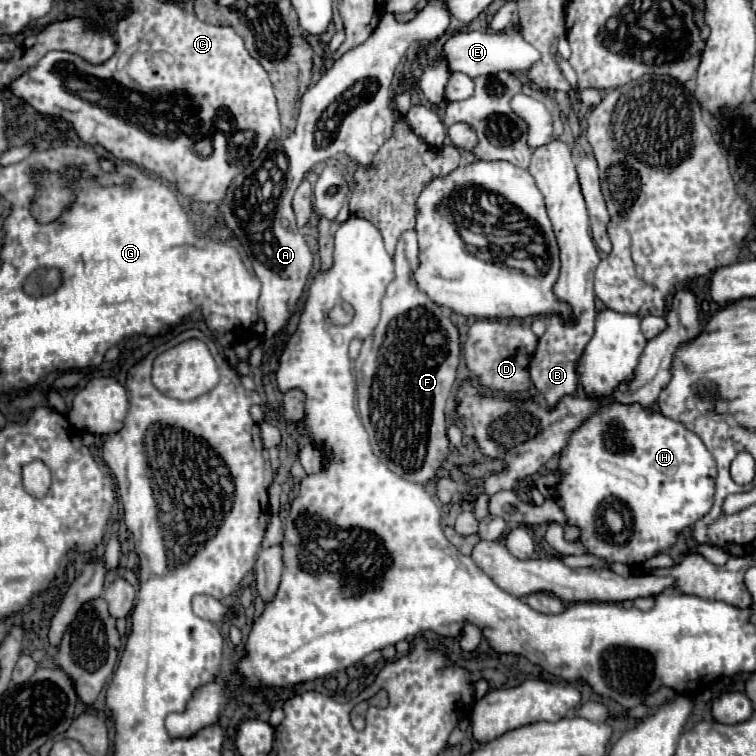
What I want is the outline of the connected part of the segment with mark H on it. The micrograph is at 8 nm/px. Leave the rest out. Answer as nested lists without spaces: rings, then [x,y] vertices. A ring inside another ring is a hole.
[[[638,404],[602,406],[572,434],[562,452],[558,470],[564,474],[558,494],[564,502],[568,522],[582,530],[580,542],[588,548],[588,552],[608,562],[624,562],[628,566],[644,562],[660,550],[670,548],[684,528],[692,526],[712,508],[716,462],[702,440],[680,422],[666,418],[660,412],[652,414]],[[610,510],[618,512],[618,520],[608,522],[606,516]]]

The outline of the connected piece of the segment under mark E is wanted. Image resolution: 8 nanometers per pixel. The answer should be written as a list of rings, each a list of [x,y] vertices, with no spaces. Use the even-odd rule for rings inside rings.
[[[516,26],[506,30],[506,32],[472,32],[472,30],[462,30],[452,36],[448,36],[440,56],[440,60],[446,60],[448,70],[454,72],[464,72],[470,78],[482,76],[482,74],[492,74],[492,72],[526,72],[534,62],[540,60],[540,52],[532,48],[524,38],[518,34]]]

